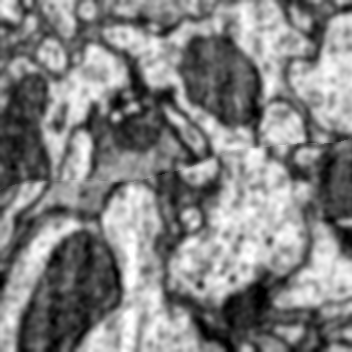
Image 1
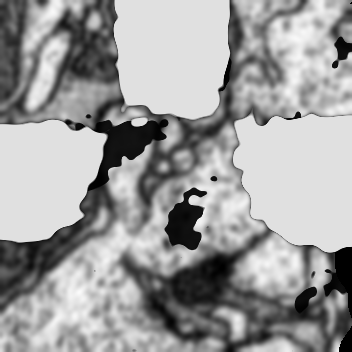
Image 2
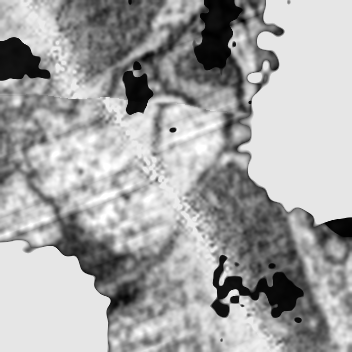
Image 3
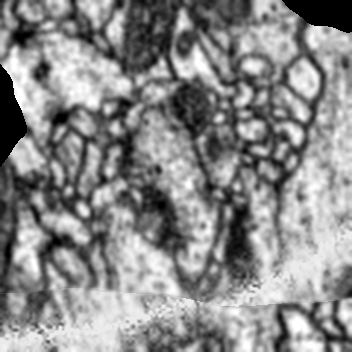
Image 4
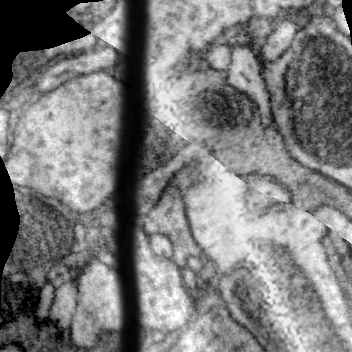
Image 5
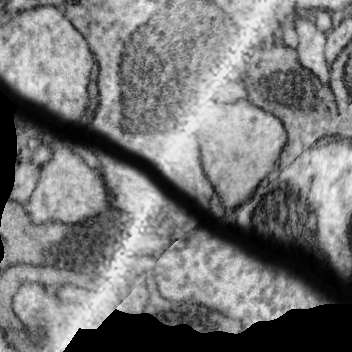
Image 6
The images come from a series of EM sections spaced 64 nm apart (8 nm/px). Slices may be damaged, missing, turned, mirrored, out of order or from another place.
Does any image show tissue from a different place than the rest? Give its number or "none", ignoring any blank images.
4

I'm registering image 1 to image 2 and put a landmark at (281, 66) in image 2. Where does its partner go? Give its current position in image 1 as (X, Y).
(307, 103)

